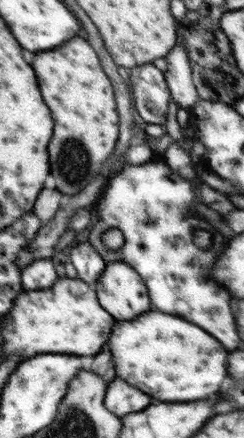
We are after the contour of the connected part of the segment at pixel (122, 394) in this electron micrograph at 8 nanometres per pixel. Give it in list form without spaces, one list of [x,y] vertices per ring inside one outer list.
[[[119,377],[111,380],[108,385],[104,404],[107,406],[107,410],[116,416],[123,417],[133,411],[141,411],[153,403],[153,399],[149,395],[141,393],[137,387],[125,383]]]

